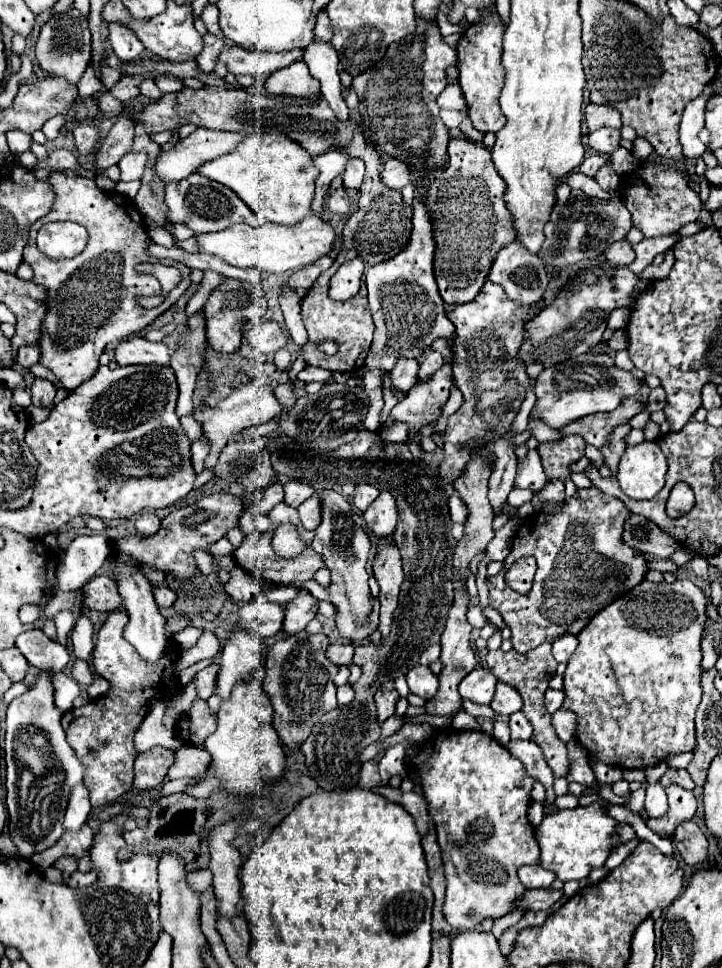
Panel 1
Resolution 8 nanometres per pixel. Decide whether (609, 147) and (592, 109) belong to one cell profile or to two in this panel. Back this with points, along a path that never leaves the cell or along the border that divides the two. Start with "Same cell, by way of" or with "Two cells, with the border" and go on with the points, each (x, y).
Two cells, with the border (587, 133), (593, 133), (595, 130), (604, 127), (621, 129)

